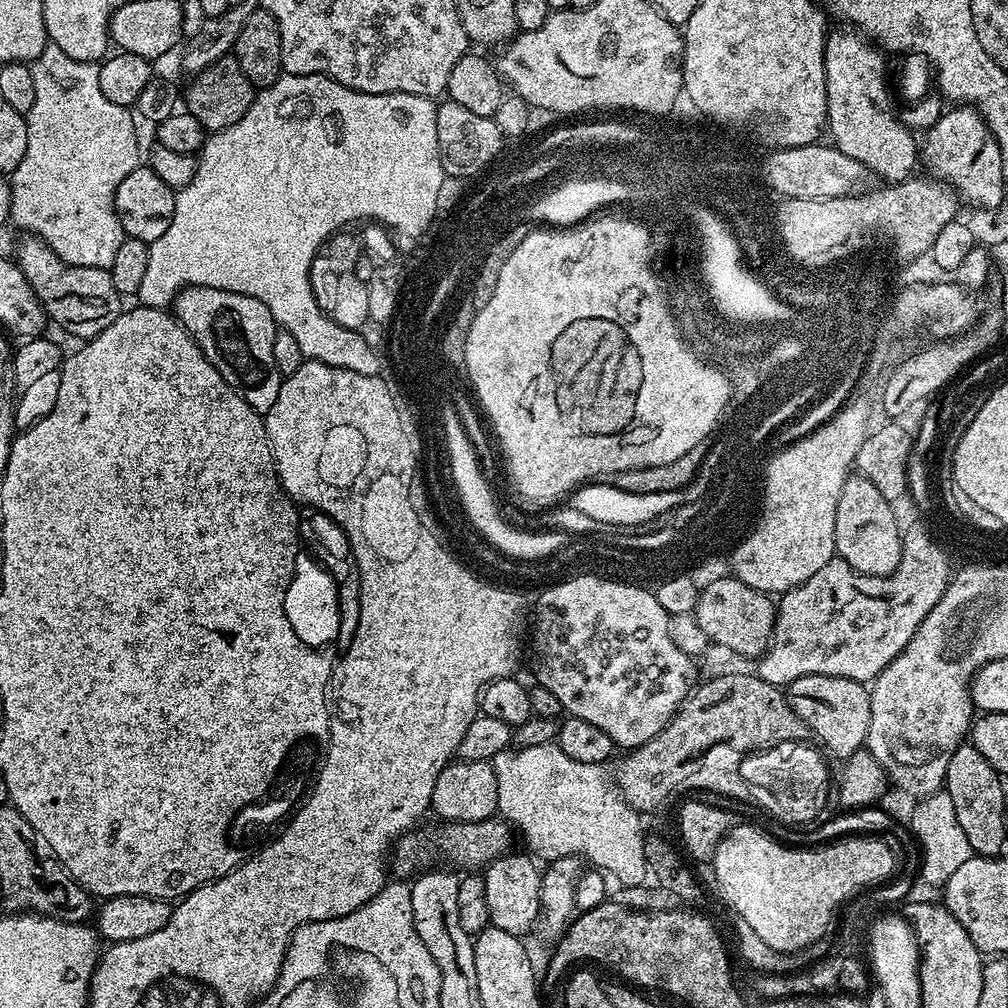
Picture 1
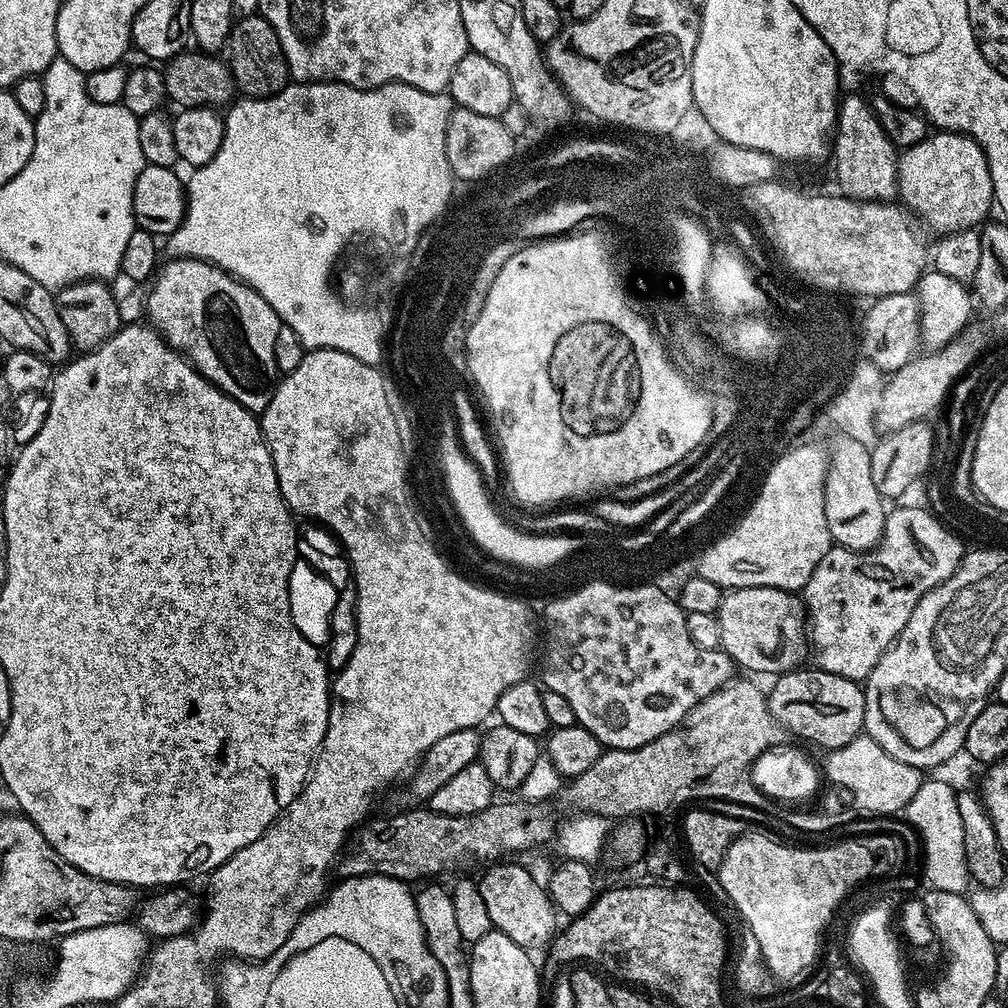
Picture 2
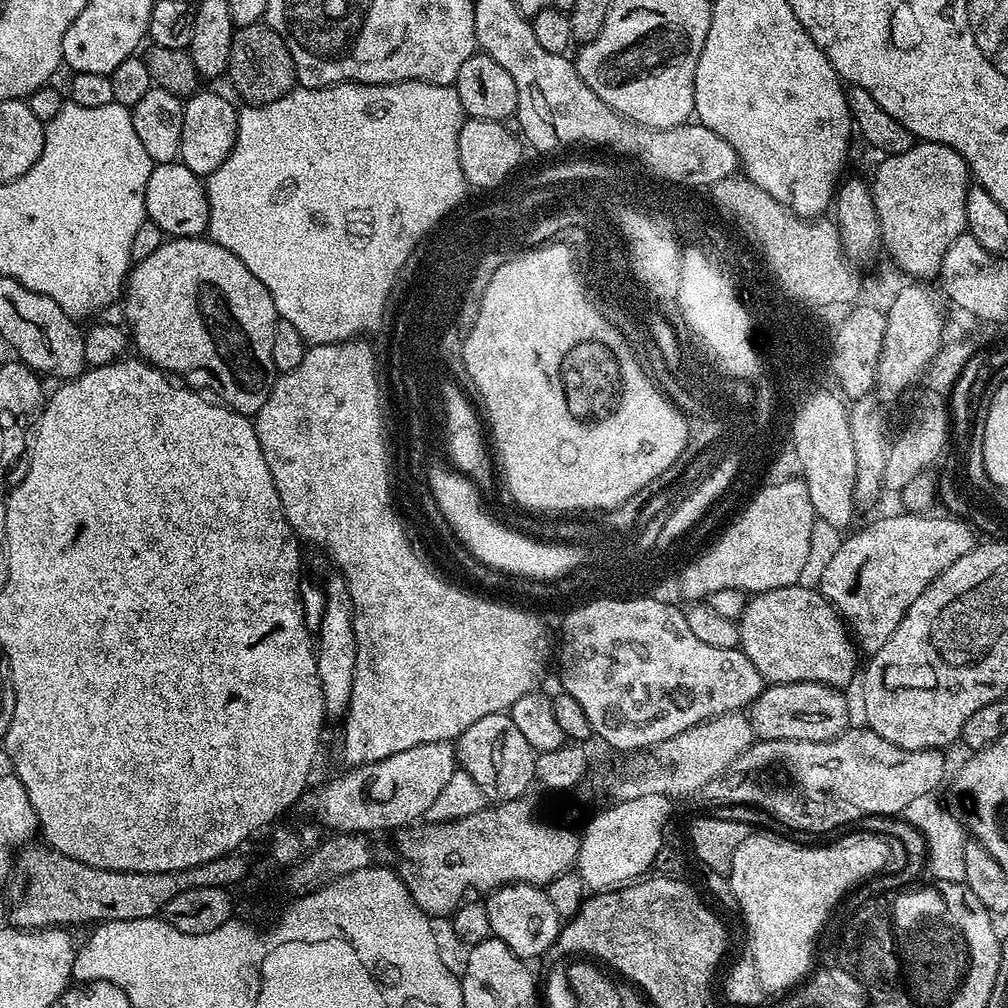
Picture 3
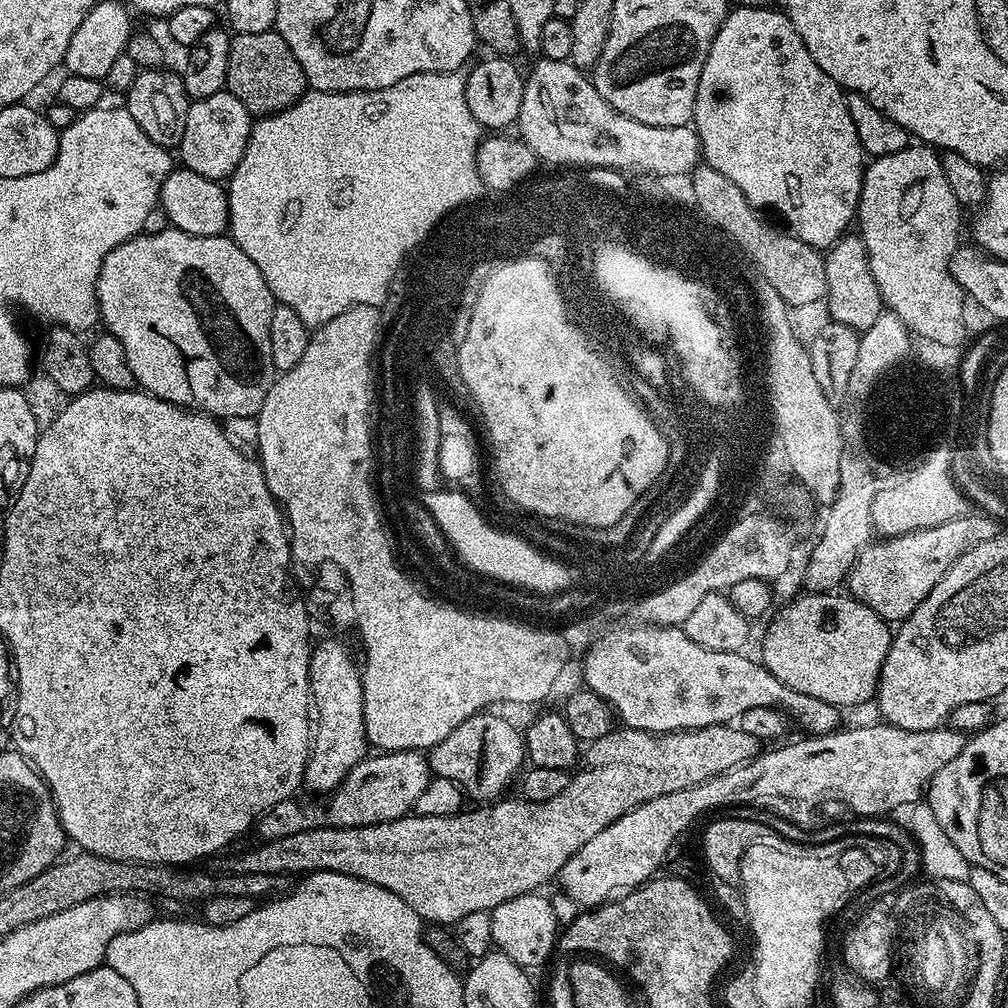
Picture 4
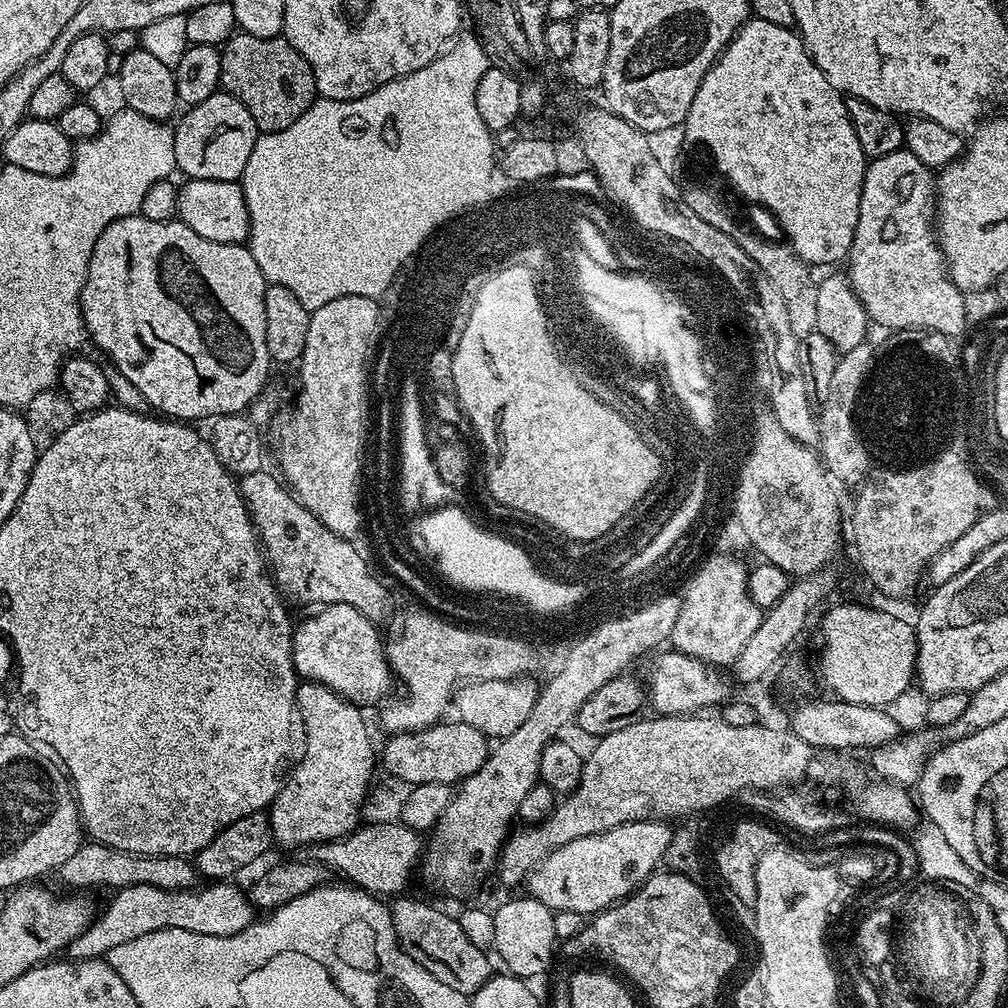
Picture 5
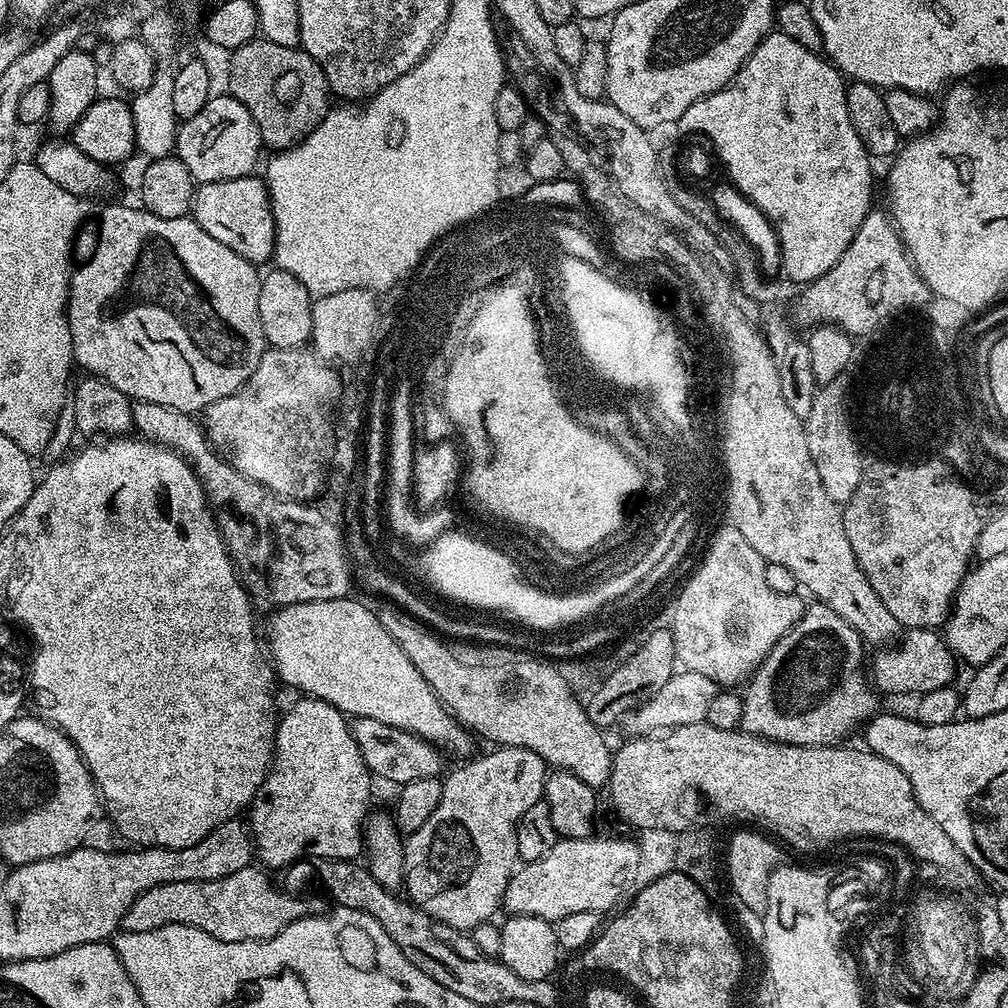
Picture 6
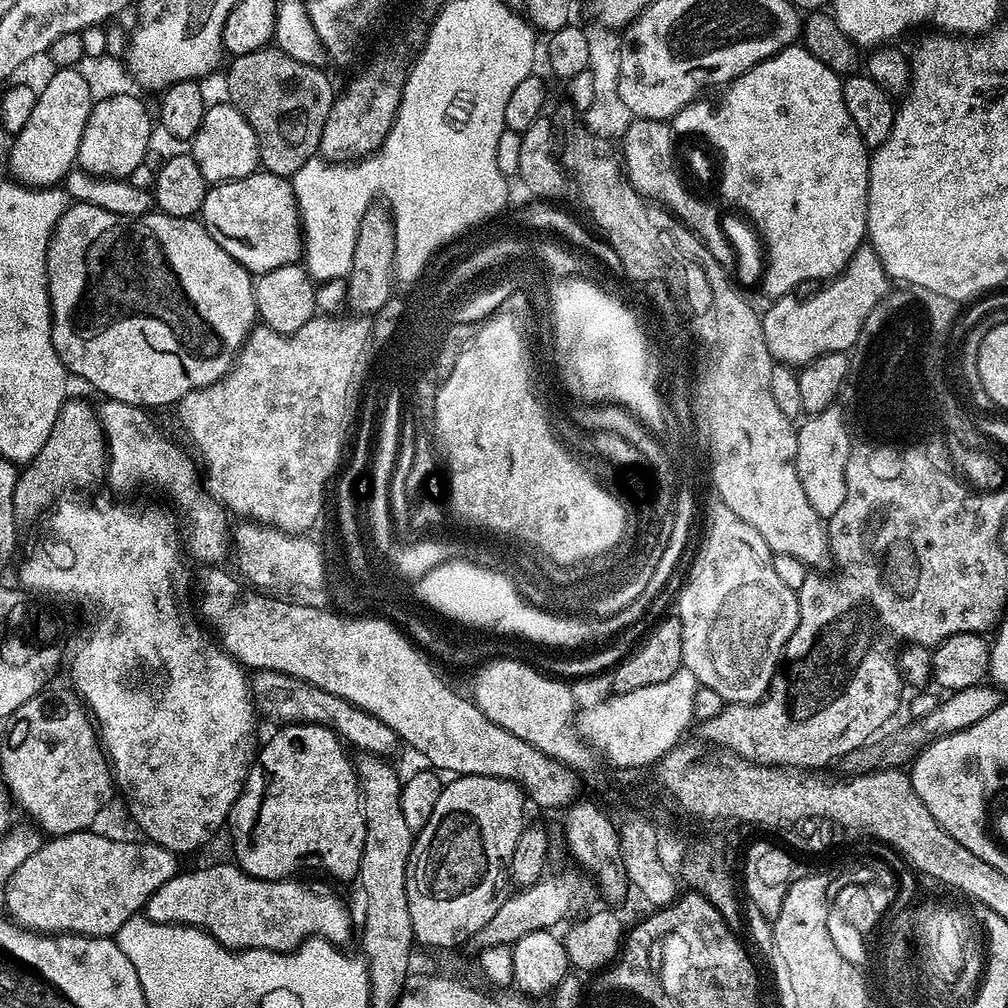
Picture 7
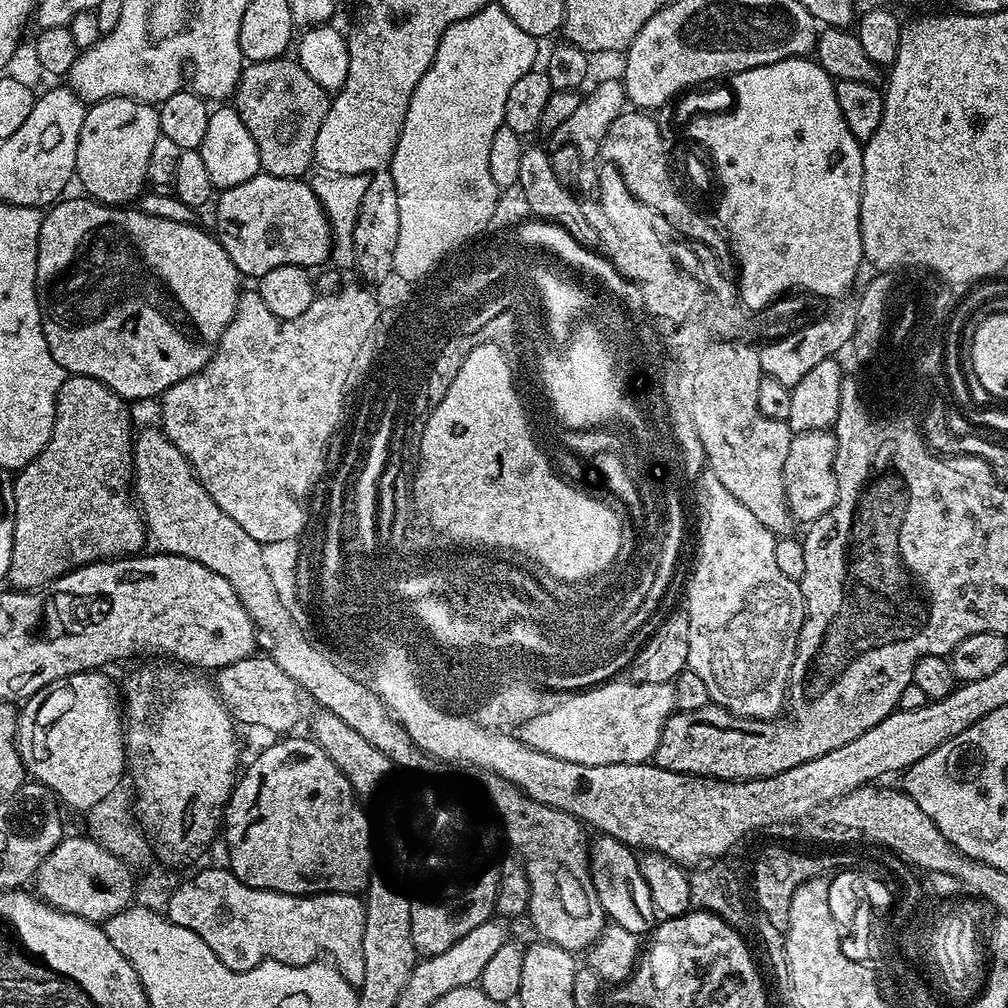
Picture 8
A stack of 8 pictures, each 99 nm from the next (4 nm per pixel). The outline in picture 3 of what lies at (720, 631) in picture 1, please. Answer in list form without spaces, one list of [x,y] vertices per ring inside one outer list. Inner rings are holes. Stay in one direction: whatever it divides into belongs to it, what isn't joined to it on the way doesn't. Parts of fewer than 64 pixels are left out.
[[[807,583],[791,584],[785,588],[775,588],[753,595],[744,608],[738,621],[740,630],[741,652],[754,662],[768,684],[785,684],[786,682],[818,682],[828,684],[831,688],[847,689],[852,675],[856,672],[858,648],[854,637],[844,622],[839,610],[829,602],[815,587],[807,588]]]

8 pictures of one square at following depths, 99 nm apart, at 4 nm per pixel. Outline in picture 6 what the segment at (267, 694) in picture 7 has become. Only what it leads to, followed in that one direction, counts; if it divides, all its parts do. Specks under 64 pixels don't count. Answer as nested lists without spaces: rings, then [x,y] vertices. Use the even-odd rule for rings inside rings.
[[[355,717],[350,724],[354,742],[362,750],[362,762],[377,781],[389,780],[393,786],[418,782],[418,778],[439,777],[445,771],[441,749],[406,730],[398,730],[386,722],[374,718]],[[441,756],[441,757],[440,757]],[[444,768],[444,769],[443,769]],[[441,771],[441,772],[440,772]]]

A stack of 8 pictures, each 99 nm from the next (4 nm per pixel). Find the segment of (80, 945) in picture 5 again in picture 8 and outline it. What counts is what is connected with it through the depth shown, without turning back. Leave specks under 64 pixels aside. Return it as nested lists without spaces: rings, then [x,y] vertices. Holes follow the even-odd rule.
[[[221,866],[221,868],[204,868],[201,872],[194,873],[189,880],[184,878],[179,881],[177,888],[171,894],[170,900],[166,904],[166,918],[178,926],[186,926],[186,930],[194,930],[194,934],[198,934],[198,938],[202,938],[202,942],[206,942],[206,946],[210,946],[210,950],[214,950],[214,954],[218,954],[218,958],[223,964],[235,972],[249,972],[251,968],[256,968],[267,960],[293,966],[297,964],[310,964],[319,957],[316,956],[319,952],[325,952],[329,956],[325,957],[339,970],[342,978],[346,978],[346,982],[359,986],[364,981],[364,971],[362,970],[362,934],[366,930],[366,914],[364,913],[363,899],[351,892],[317,892],[307,896],[291,896],[290,894],[282,894],[274,890],[258,890],[257,888],[246,886],[231,870],[224,866]]]

